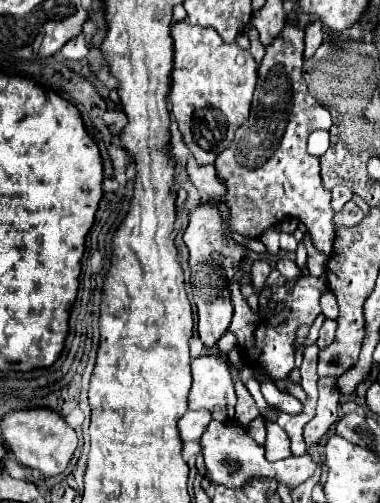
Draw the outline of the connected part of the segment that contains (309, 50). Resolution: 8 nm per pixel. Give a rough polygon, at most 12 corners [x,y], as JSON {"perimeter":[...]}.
{"perimeter":[[322,25],[306,27],[306,49],[304,59],[322,45],[324,31]]}

